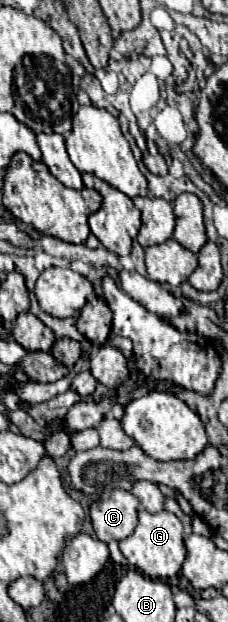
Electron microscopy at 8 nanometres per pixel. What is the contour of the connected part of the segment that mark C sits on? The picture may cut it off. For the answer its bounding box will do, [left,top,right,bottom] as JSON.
[89,490,139,540]

